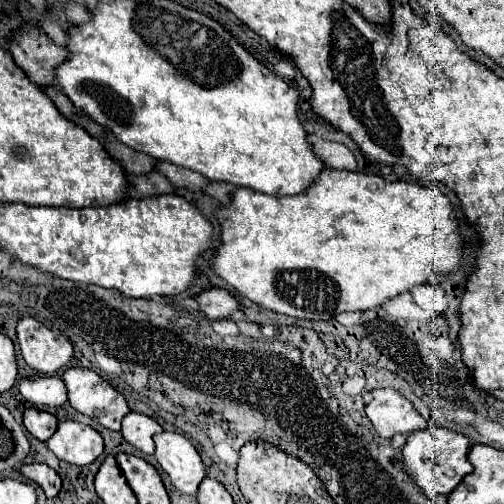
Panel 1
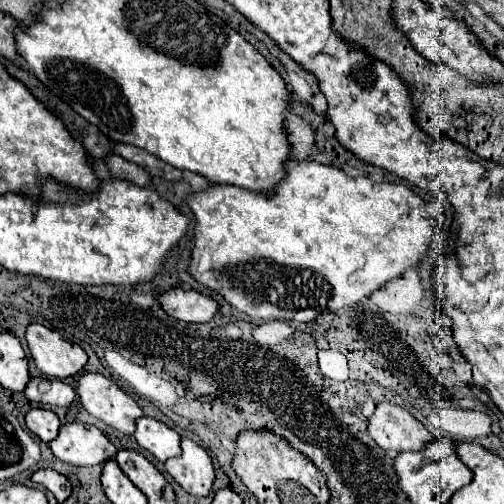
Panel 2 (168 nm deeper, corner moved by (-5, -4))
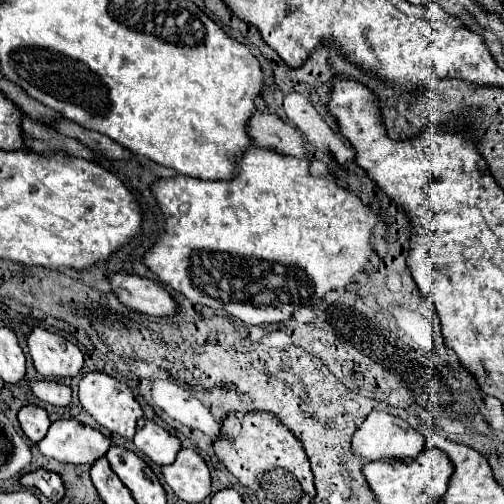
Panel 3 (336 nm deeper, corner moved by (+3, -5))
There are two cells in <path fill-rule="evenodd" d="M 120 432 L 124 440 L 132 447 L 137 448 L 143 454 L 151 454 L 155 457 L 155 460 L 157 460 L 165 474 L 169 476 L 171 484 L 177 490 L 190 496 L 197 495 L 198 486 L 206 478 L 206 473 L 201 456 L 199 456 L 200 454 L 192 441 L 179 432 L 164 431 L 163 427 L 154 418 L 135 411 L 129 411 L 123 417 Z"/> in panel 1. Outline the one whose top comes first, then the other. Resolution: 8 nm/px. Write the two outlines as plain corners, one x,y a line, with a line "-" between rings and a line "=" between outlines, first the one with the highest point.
129,411
123,417
120,430
127,443
146,455
154,454
154,435
161,431
164,431
163,427
154,418
135,411
=
161,431
158,435
154,435
154,443
155,451
152,455
155,457
155,460
157,460
165,474
169,476
171,484
182,492
182,494
196,496
198,486
201,481
206,478
206,473
201,456
199,456
200,454
192,441
185,438
185,436
179,432

